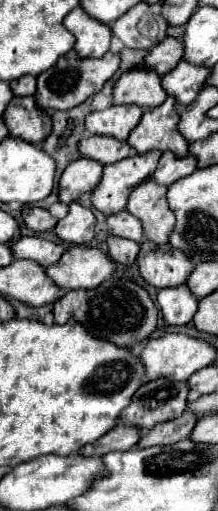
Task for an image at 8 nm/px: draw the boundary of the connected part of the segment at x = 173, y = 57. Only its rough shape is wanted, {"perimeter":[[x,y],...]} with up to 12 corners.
{"perimeter":[[165,37],[145,57],[159,75],[183,59],[183,41]]}

